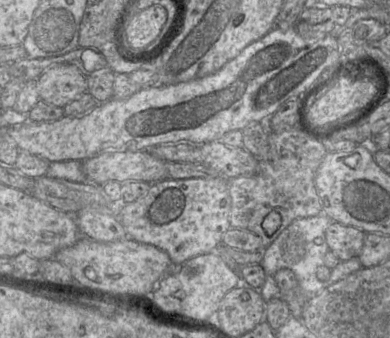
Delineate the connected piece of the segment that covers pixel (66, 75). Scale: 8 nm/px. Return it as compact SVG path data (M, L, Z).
M59 63L39 76L37 88L42 101L63 108L87 91L87 82L77 67Z

